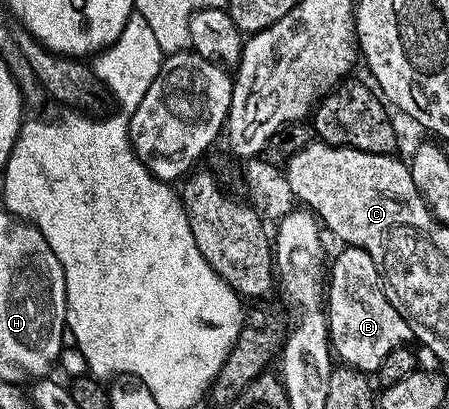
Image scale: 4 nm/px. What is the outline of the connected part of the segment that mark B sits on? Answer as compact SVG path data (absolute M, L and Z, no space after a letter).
M351 245L345 246L344 251L340 251L336 255L336 260L331 260L330 267L336 270L336 275L329 274L326 279L326 291L331 295L352 295L356 291L356 295L352 295L348 299L348 303L344 303L341 307L331 308L330 326L328 328L328 337L331 339L331 350L334 352L335 358L341 364L348 364L349 367L356 367L365 373L379 372L383 359L395 347L403 347L409 342L410 328L408 320L398 313L398 309L388 299L388 292L384 286L384 279L380 275L380 271L374 265L374 261L370 257L370 253L366 253L360 247Z

